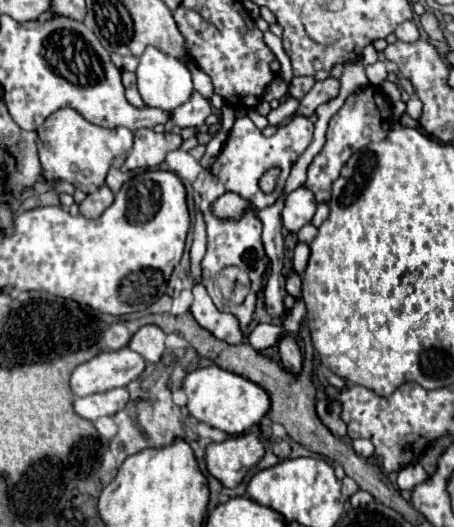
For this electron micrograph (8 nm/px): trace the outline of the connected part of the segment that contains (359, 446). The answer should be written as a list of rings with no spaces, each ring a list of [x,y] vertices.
[[[354,439],[352,445],[354,445],[354,451],[364,459],[368,459],[374,453],[374,445],[368,439]]]

